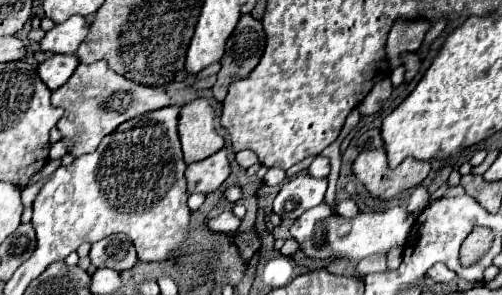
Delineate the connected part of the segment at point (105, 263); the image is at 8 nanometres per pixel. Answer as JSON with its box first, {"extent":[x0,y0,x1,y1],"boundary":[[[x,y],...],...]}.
{"extent":[90,235,136,271],"boundary":[[[110,235],[96,241],[90,249],[90,259],[94,267],[110,267],[116,271],[128,271],[136,265],[136,249],[128,235]]]}

